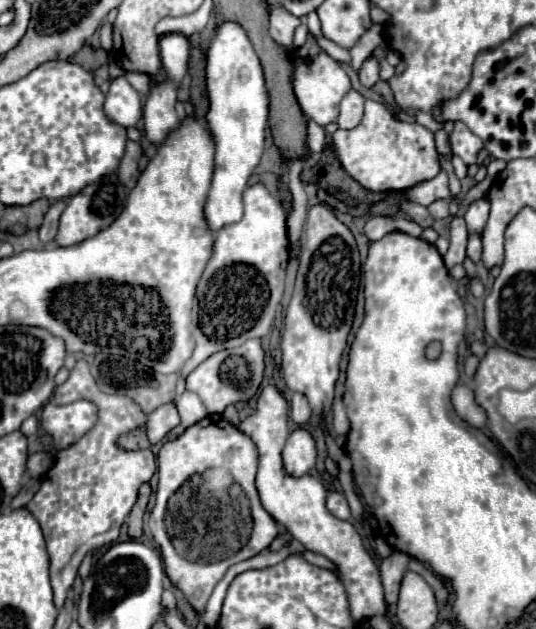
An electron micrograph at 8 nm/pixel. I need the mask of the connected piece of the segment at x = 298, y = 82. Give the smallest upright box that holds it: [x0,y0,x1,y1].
[293,35,351,125]

